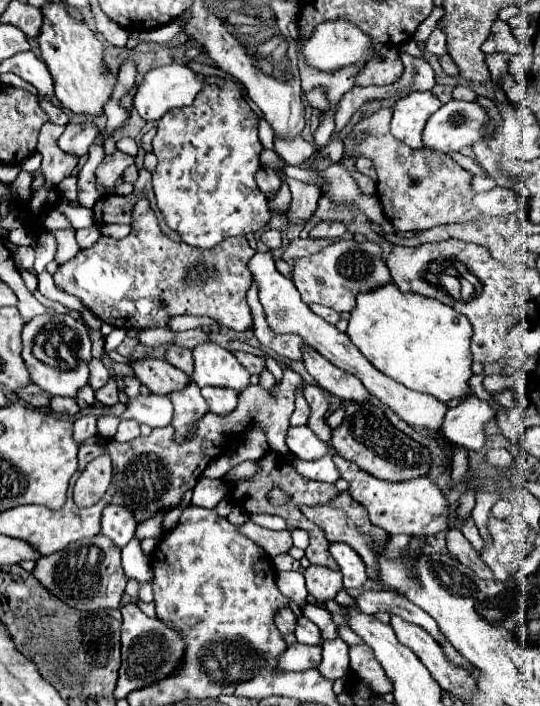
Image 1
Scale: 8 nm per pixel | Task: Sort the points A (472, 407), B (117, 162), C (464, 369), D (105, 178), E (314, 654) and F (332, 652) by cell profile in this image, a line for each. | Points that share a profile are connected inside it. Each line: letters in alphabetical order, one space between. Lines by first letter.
A
B D
C
E
F

